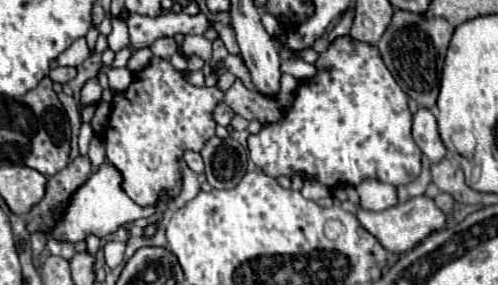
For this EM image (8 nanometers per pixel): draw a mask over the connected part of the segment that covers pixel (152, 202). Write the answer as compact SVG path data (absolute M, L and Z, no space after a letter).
M152 56L148 66L134 74L130 86L122 92L112 90L112 112L108 128L104 130L106 142L106 158L108 162L122 174L124 192L142 208L158 206L160 192L168 194L168 202L174 200L182 190L182 156L186 150L200 152L200 148L214 136L216 122L212 120L212 108L224 102L224 92L218 86L192 86L186 76L190 70L176 70L170 60L162 60Z

